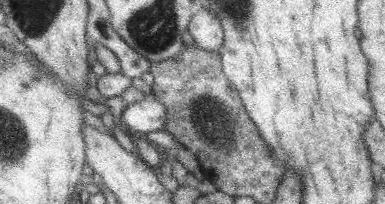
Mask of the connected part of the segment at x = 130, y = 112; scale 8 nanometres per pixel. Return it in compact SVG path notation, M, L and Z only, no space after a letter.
M151 93L125 107L121 119L131 133L151 133L167 127L167 108Z

